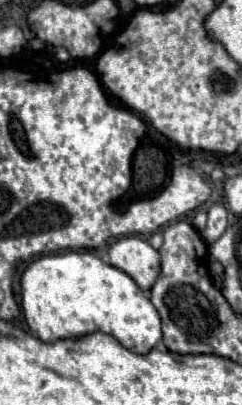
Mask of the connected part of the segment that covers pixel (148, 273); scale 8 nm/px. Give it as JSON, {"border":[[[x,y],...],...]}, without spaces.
{"border":[[[123,237],[108,247],[109,262],[125,271],[143,291],[149,291],[159,277],[159,253],[141,237]]]}

